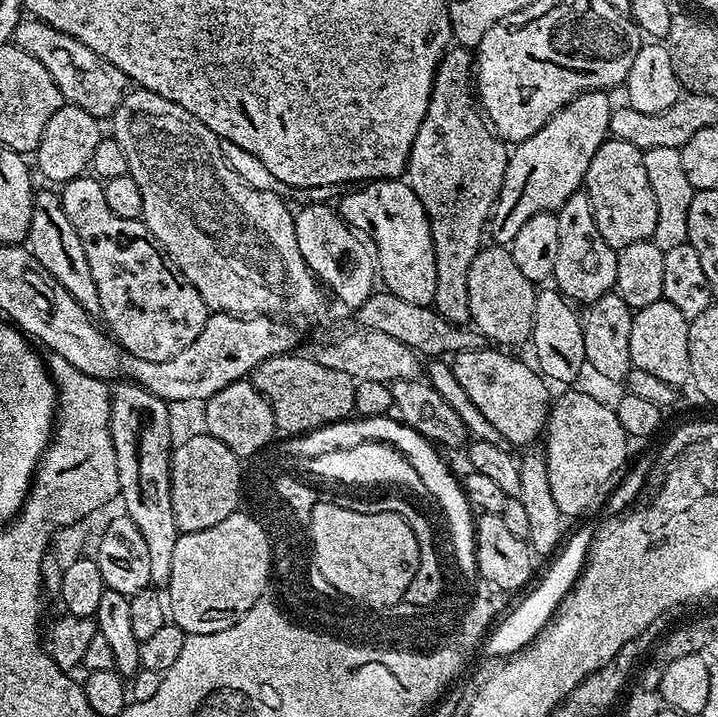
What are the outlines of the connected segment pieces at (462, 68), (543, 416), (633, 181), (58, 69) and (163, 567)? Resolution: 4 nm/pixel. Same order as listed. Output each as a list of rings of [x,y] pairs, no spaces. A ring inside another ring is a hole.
[[[449,47],[440,59],[439,66],[436,67],[436,82],[432,84],[432,101],[426,110],[426,118],[422,118],[418,138],[414,138],[414,146],[410,150],[406,169],[407,184],[421,199],[432,224],[434,258],[437,259],[438,266],[438,286],[434,290],[432,304],[439,316],[446,318],[451,324],[461,326],[467,325],[472,319],[468,285],[470,262],[474,262],[474,258],[485,243],[486,229],[490,224],[492,210],[500,198],[510,155],[509,145],[496,135],[482,115],[481,109],[474,103],[473,76],[473,53],[467,48]]]
[[[481,346],[471,352],[455,353],[450,365],[474,405],[486,414],[488,421],[506,437],[509,445],[528,444],[539,432],[541,435],[545,431],[550,411],[549,385],[531,363],[523,364],[504,352],[507,351]]]
[[[609,138],[590,158],[590,166],[584,175],[583,191],[588,193],[592,209],[594,210],[594,222],[598,222],[598,231],[611,248],[621,249],[630,246],[630,242],[642,242],[651,240],[654,234],[654,226],[658,226],[658,202],[654,202],[654,190],[650,190],[650,177],[646,175],[646,165],[642,163],[643,151],[636,148],[628,141]]]
[[[21,19],[19,26],[14,30],[11,43],[26,50],[26,54],[38,58],[38,62],[42,62],[42,66],[46,66],[50,78],[54,78],[65,101],[86,110],[86,114],[97,118],[111,117],[112,111],[122,102],[124,93],[129,91],[128,76],[122,74],[122,70],[118,70],[118,66],[114,66],[103,60],[98,54],[94,54],[94,50],[90,50],[90,46],[78,42],[78,38],[41,20]]]
[[[120,382],[111,389],[112,419],[112,453],[116,455],[120,495],[126,498],[126,510],[134,526],[142,532],[146,542],[146,555],[150,558],[150,578],[156,586],[167,585],[170,578],[170,562],[174,562],[174,542],[178,529],[174,522],[172,506],[172,453],[174,451],[170,436],[169,401],[150,394],[142,386],[131,382]]]

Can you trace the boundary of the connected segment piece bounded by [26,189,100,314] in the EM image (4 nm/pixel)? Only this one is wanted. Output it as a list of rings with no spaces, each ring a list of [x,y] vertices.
[[[39,189],[35,193],[26,246],[40,267],[55,283],[64,287],[66,294],[70,294],[70,298],[74,298],[78,306],[85,308],[89,314],[99,313],[98,290],[90,274],[90,264],[86,259],[85,250],[82,249],[78,234],[75,233],[74,226],[70,225],[70,220],[66,218],[59,195],[54,190],[52,192]]]

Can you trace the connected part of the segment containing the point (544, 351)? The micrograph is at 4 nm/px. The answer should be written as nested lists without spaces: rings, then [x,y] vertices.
[[[544,286],[536,293],[530,348],[536,351],[535,363],[539,371],[549,381],[557,380],[558,383],[564,384],[560,386],[572,385],[587,358],[582,316],[571,307],[573,305],[569,298],[555,287]]]

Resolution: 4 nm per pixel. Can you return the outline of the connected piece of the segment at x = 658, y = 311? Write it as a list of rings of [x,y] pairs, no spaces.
[[[661,298],[650,306],[639,309],[633,315],[633,329],[630,332],[630,358],[632,367],[646,370],[647,374],[660,378],[673,386],[688,384],[692,371],[690,370],[690,350],[688,349],[689,321],[668,300]]]

